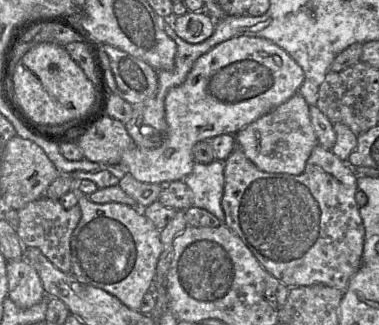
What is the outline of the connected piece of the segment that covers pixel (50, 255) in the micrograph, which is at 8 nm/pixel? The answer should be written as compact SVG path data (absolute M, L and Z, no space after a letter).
M41 196L17 211L19 223L16 233L23 245L38 248L56 268L66 274L72 274L70 241L81 219L79 205L66 209L59 200Z

